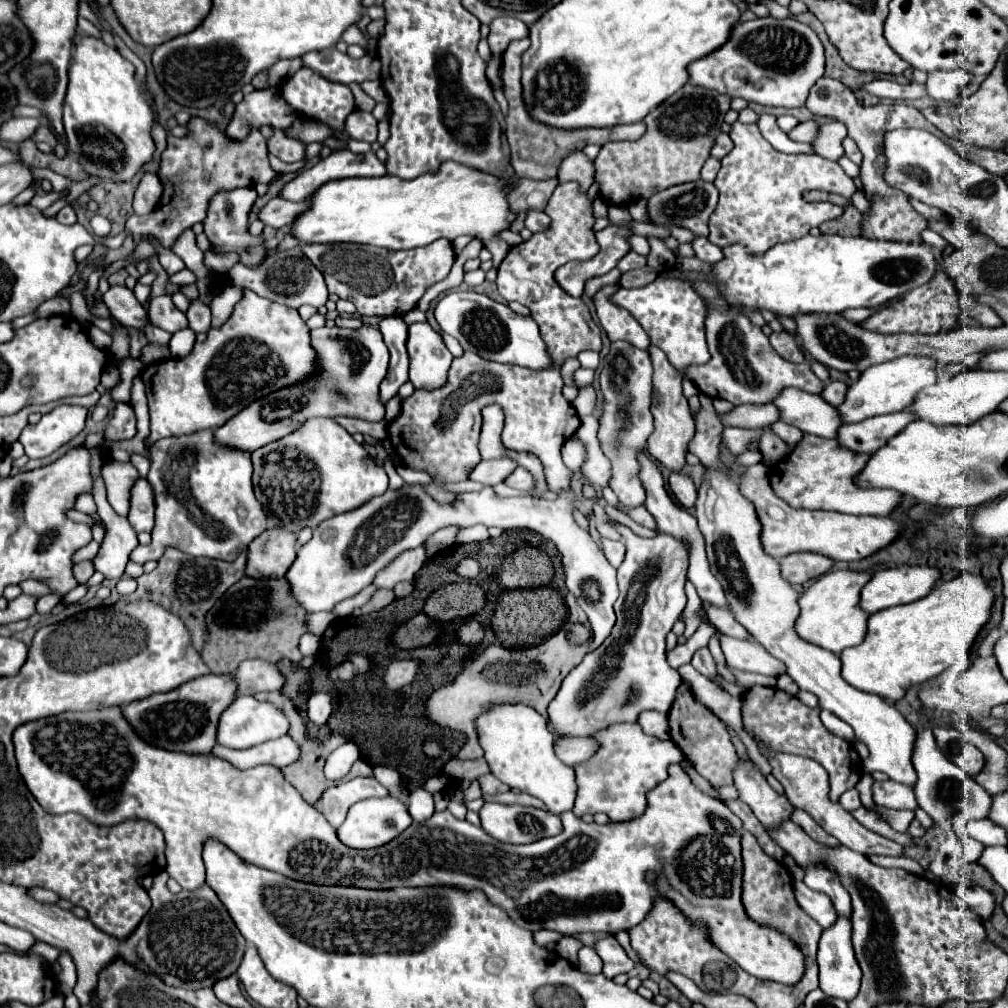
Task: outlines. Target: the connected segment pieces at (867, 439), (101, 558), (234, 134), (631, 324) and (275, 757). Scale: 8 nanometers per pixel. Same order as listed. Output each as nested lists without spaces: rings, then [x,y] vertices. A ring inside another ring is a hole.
[[[911,409],[889,413],[889,415],[879,415],[879,417],[869,417],[859,423],[843,425],[843,429],[839,429],[837,441],[851,451],[871,455],[883,445],[887,445],[891,437],[901,433],[915,419],[917,415]]]
[[[91,449],[91,455],[93,455],[93,475],[95,475],[93,497],[97,503],[97,515],[107,527],[107,541],[101,545],[99,553],[95,555],[93,567],[95,567],[95,571],[101,571],[103,575],[107,575],[107,579],[113,579],[113,577],[119,579],[125,573],[125,565],[129,561],[131,551],[139,543],[137,543],[137,535],[131,529],[127,517],[117,515],[105,497],[105,483],[99,477],[101,451]]]
[[[275,87],[267,91],[253,91],[243,97],[235,107],[235,113],[225,129],[225,135],[233,141],[243,141],[251,129],[261,129],[263,125],[271,129],[287,129],[295,121],[295,113],[281,99]]]
[[[605,285],[593,295],[593,303],[595,303],[595,309],[597,309],[597,319],[599,319],[601,327],[607,331],[611,341],[623,339],[623,341],[629,341],[635,347],[647,349],[649,347],[649,337],[643,331],[643,327],[635,321],[635,317],[627,309],[619,307],[611,301],[611,297],[617,289],[619,289],[619,285]]]
[[[285,735],[285,737],[265,741],[261,745],[255,745],[255,747],[243,749],[243,751],[223,749],[221,745],[215,745],[211,755],[231,761],[239,769],[247,769],[247,767],[255,767],[255,765],[263,765],[263,763],[275,765],[275,767],[287,767],[299,759],[301,749],[299,749],[299,745],[295,745],[295,741],[289,735]]]

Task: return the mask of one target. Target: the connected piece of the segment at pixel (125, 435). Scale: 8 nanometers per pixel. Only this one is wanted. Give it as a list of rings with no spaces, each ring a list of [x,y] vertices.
[[[117,403],[105,427],[105,439],[123,441],[123,439],[131,439],[135,433],[137,433],[137,419],[133,407],[129,403]]]

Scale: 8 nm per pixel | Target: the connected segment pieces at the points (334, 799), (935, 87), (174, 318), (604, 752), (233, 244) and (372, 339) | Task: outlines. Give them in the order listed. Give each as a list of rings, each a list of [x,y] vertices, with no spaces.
[[[355,777],[349,783],[329,787],[313,807],[319,813],[323,813],[325,819],[337,829],[345,821],[351,805],[369,797],[387,797],[387,795],[389,791],[375,777]]]
[[[953,69],[953,71],[933,71],[927,73],[925,89],[927,95],[935,101],[955,101],[961,91],[967,87],[971,75],[967,69]]]
[[[163,295],[163,297],[153,297],[149,301],[149,321],[155,323],[157,327],[165,329],[167,333],[177,333],[181,329],[187,327],[187,317],[185,313],[181,313],[169,295]]]
[[[611,723],[605,729],[593,733],[599,743],[597,753],[585,763],[577,763],[577,799],[573,813],[605,813],[611,821],[629,821],[643,815],[647,807],[645,793],[667,779],[667,767],[683,761],[681,749],[673,741],[661,741],[653,735],[643,733],[639,723]]]
[[[231,189],[231,191],[219,191],[211,197],[207,217],[203,219],[203,231],[211,243],[211,249],[215,253],[237,253],[239,263],[247,267],[259,267],[267,257],[267,247],[263,235],[253,237],[249,233],[249,211],[257,199],[257,193],[253,189]]]
[[[371,325],[359,329],[321,327],[311,331],[311,345],[315,345],[315,351],[319,353],[321,373],[305,381],[305,385],[275,391],[247,405],[213,433],[217,445],[253,453],[263,445],[293,433],[309,417],[349,415],[367,421],[381,421],[385,417],[385,407],[379,401],[379,383],[387,375],[389,351],[379,329]]]

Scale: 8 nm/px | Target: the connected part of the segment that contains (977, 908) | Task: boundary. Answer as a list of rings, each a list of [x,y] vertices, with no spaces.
[[[969,887],[963,895],[965,903],[969,905],[969,909],[973,913],[977,913],[981,919],[989,919],[993,915],[993,909],[995,909],[995,897],[981,889],[981,887]]]

